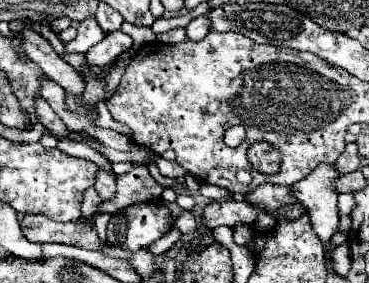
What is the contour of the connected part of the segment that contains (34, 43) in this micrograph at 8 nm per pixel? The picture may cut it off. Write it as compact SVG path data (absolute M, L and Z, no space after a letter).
M23 30L23 48L29 60L33 60L47 78L51 78L55 84L59 84L65 94L81 96L85 92L85 80L79 72L75 72L67 62L59 58L59 54L53 50L53 46L37 32Z

